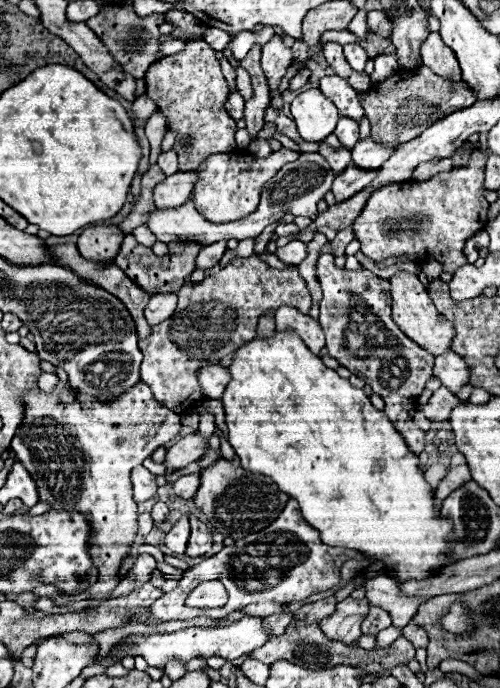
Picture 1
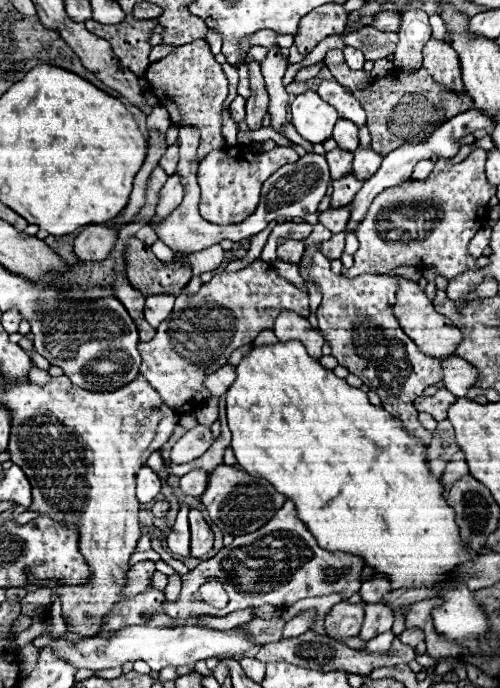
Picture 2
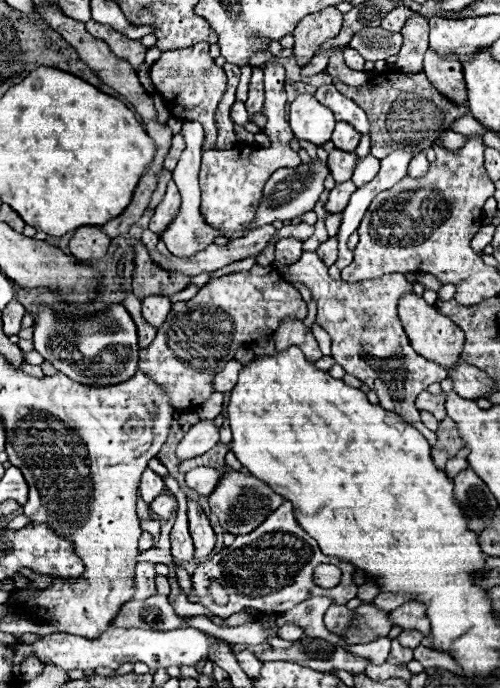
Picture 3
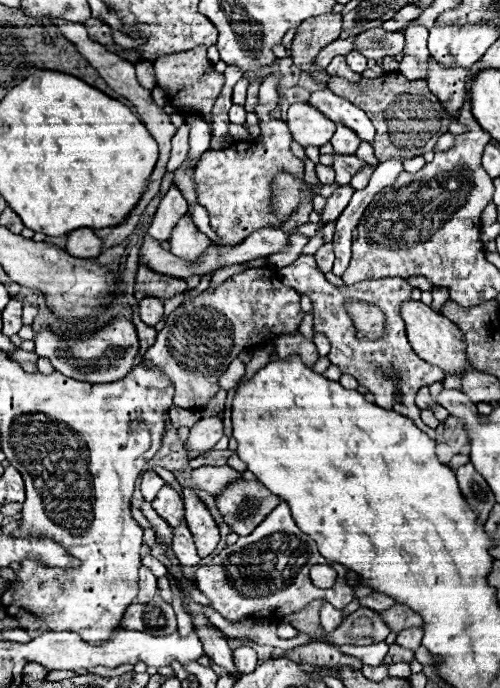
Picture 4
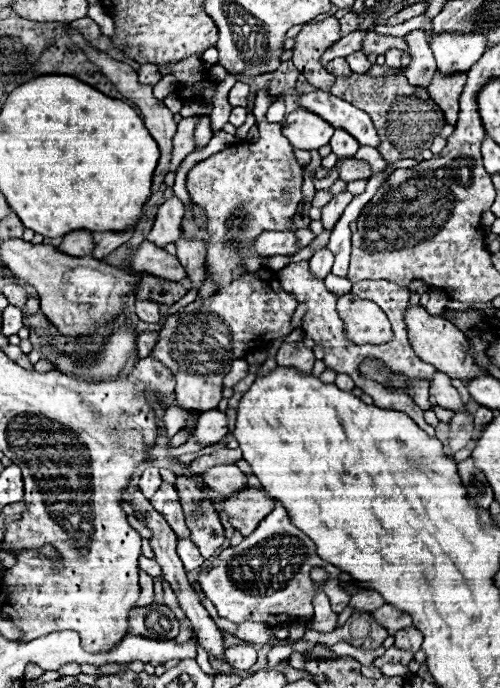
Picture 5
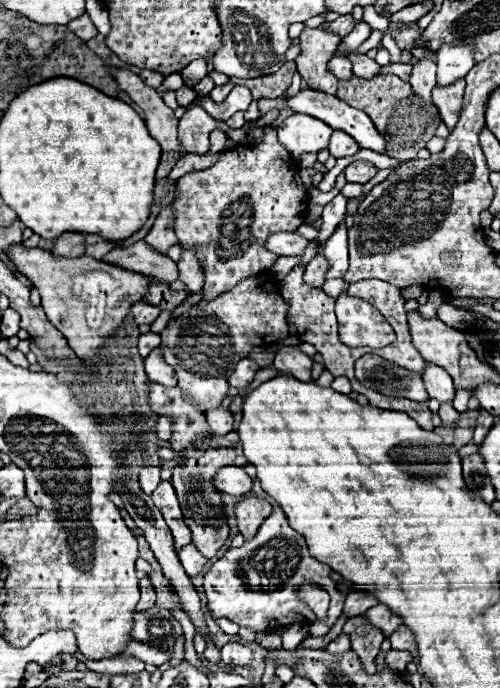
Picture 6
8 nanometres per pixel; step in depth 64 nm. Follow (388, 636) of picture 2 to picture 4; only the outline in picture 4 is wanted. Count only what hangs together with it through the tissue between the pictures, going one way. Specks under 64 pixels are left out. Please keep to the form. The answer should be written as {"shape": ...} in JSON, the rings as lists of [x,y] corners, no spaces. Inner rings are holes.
{"shape":[[[376,642],[376,644],[370,644],[370,646],[352,646],[352,644],[344,644],[344,646],[338,646],[344,654],[350,654],[358,660],[362,660],[364,664],[368,666],[380,666],[382,660],[386,658],[388,654],[388,644],[386,642]]]}

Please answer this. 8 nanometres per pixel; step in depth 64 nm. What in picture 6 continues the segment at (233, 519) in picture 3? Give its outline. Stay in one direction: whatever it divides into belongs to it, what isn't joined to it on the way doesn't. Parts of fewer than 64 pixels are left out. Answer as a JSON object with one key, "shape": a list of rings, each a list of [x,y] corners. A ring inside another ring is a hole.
{"shape":[[[256,494],[240,496],[240,500],[234,504],[234,514],[236,514],[240,534],[246,540],[250,540],[260,528],[260,524],[264,522],[264,518],[272,514],[272,508],[274,506],[270,502],[266,502],[264,498],[258,498]]]}

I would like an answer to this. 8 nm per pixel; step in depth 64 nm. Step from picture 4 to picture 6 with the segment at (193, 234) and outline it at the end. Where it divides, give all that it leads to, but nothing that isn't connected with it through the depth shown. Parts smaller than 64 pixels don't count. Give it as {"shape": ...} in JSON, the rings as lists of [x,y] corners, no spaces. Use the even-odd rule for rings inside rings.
{"shape":[[[182,248],[182,256],[178,260],[178,270],[180,270],[180,280],[188,286],[188,294],[202,290],[204,274],[200,272],[196,248]]]}

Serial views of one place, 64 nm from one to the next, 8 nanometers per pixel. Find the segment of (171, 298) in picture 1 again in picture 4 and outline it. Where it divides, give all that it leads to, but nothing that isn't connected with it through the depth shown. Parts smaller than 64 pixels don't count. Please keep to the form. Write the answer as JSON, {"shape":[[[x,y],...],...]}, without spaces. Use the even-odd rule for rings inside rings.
{"shape":[[[148,296],[148,298],[142,298],[138,302],[138,306],[140,306],[140,318],[148,326],[156,326],[162,320],[162,316],[164,316],[164,300]]]}

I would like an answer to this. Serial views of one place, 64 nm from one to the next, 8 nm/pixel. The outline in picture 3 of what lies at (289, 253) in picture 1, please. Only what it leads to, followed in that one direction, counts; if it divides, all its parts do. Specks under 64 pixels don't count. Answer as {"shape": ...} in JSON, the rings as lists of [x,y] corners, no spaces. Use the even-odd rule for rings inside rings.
{"shape":[[[282,238],[276,244],[276,266],[290,266],[298,262],[303,253],[303,241],[296,238]]]}

